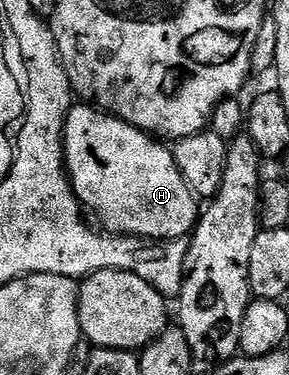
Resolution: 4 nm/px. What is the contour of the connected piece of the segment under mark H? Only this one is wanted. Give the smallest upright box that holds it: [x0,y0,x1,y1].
[62,103,200,241]

